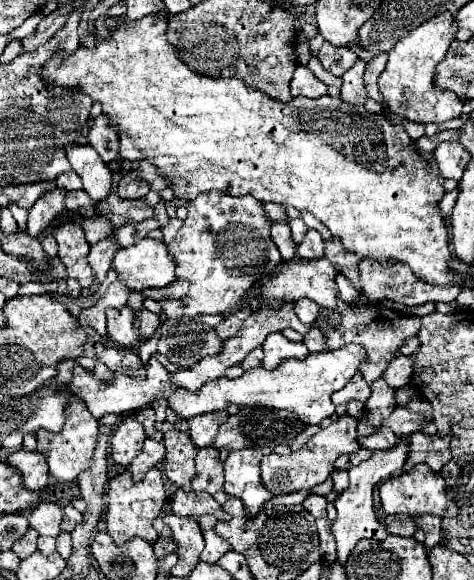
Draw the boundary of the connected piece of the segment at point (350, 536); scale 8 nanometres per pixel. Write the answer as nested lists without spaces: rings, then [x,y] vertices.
[[[399,438],[399,442],[393,448],[377,450],[377,452],[373,452],[373,456],[369,460],[365,460],[359,466],[349,470],[349,488],[345,488],[339,494],[339,498],[335,500],[337,520],[331,526],[331,534],[333,534],[335,544],[337,544],[337,562],[345,564],[351,550],[355,548],[355,544],[363,538],[373,538],[373,540],[387,538],[387,530],[375,518],[371,490],[375,484],[385,482],[395,470],[403,470],[405,462],[407,462],[407,444],[409,444],[409,438]]]

